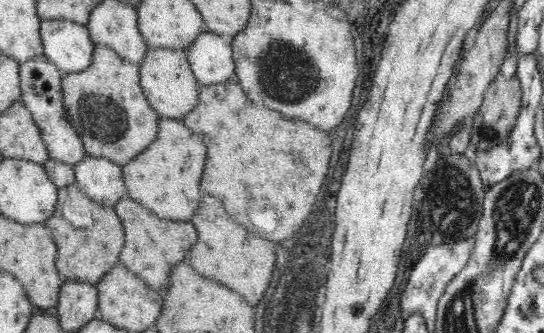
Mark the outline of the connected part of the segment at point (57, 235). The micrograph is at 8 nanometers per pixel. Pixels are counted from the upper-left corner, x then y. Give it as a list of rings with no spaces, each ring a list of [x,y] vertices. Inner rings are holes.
[[[73,184],[58,188],[58,202],[45,226],[52,233],[57,254],[55,268],[63,280],[79,281],[96,286],[108,271],[120,263],[119,254],[125,242],[125,230],[114,207],[95,202]]]

